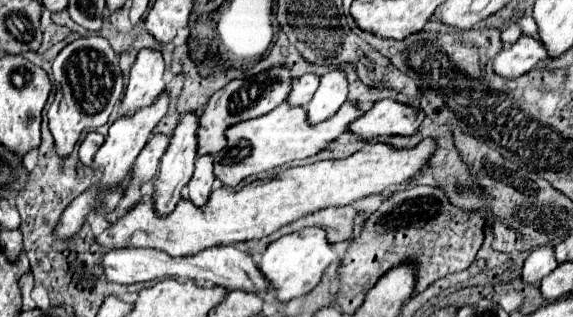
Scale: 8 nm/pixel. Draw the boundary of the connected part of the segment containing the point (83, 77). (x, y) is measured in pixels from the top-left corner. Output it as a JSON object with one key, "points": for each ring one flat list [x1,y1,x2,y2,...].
{"points":[[88,36,70,42,54,60,52,74,56,86,56,100,48,110,50,132,56,142,56,152,68,156,78,142,82,130,94,130,108,122,112,108,124,94,124,72,118,64,118,54,104,36]]}

